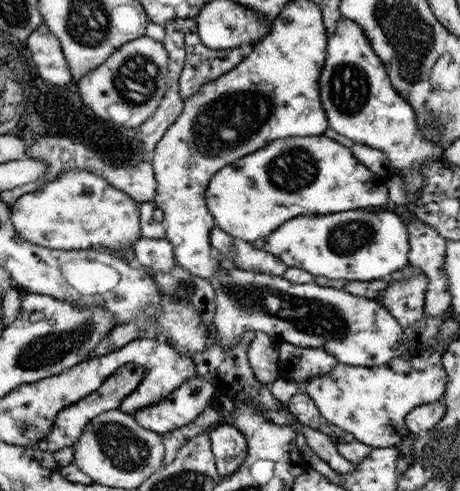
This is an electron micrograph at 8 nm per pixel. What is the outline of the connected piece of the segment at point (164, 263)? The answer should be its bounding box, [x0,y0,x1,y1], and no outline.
[132,236,173,272]

